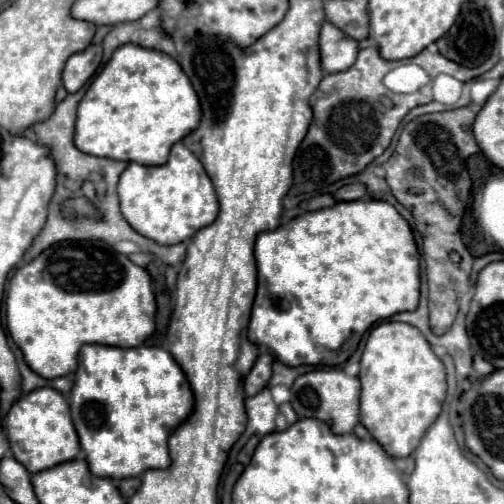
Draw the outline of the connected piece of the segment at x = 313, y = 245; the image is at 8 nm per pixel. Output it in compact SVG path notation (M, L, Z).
M384 200L336 202L330 208L304 212L272 232L256 238L258 292L248 326L248 338L268 346L286 366L338 366L358 348L362 334L378 320L416 310L420 298L420 252L408 222Z

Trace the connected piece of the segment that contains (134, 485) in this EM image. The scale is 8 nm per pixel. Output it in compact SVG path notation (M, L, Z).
M122 478L122 480L116 482L116 486L120 488L124 498L132 498L136 494L136 490L140 488L140 484L142 484L140 478Z

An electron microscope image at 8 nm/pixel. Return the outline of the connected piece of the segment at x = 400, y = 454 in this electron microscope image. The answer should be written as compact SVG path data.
M384 322L372 328L360 360L362 394L360 420L392 458L404 458L420 444L424 432L442 414L446 370L424 334L404 322Z

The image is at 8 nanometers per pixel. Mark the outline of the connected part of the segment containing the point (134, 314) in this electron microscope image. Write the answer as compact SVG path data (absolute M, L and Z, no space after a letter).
M98 240L52 244L36 260L16 270L6 294L6 326L12 340L22 350L28 366L50 380L76 372L78 352L88 342L120 348L140 346L154 332L154 314L156 300L148 270Z

